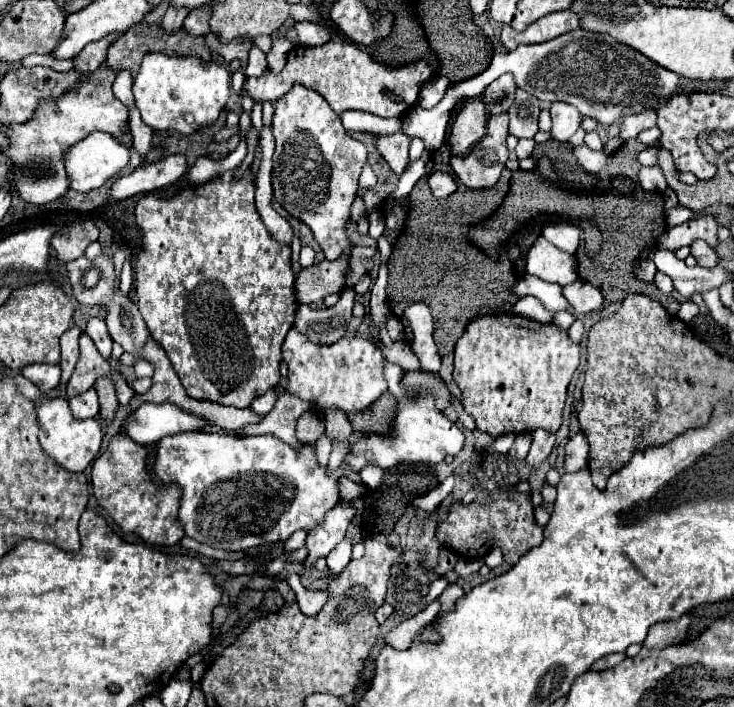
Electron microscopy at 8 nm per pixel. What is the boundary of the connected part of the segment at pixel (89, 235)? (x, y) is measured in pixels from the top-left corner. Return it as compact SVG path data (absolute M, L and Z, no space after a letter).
M83 221L83 223L75 223L69 225L65 229L61 229L59 233L53 235L51 239L51 247L55 249L55 257L63 263L77 259L85 253L87 245L97 241L99 237L99 229L95 227L93 221Z

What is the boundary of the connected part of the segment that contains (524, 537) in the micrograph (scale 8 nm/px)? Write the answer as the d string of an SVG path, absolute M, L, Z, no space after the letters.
M501 487L487 503L463 505L461 501L455 501L447 519L437 529L437 539L467 559L483 559L491 547L499 547L503 551L503 561L515 565L529 549L541 545L543 527L539 527L533 517L531 493Z

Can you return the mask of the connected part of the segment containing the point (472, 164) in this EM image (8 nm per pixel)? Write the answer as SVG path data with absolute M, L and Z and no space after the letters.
M501 113L501 115L491 115L487 121L487 133L485 137L471 149L469 155L461 157L461 155L453 155L453 171L455 175L461 179L461 183L469 189L485 189L485 187L493 187L499 181L501 171L505 169L509 151L507 151L507 139L509 135L509 115Z

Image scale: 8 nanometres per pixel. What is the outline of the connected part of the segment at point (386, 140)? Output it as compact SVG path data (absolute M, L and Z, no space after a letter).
M402 132L393 135L371 133L371 137L393 172L402 175L409 159L409 137L405 137Z

